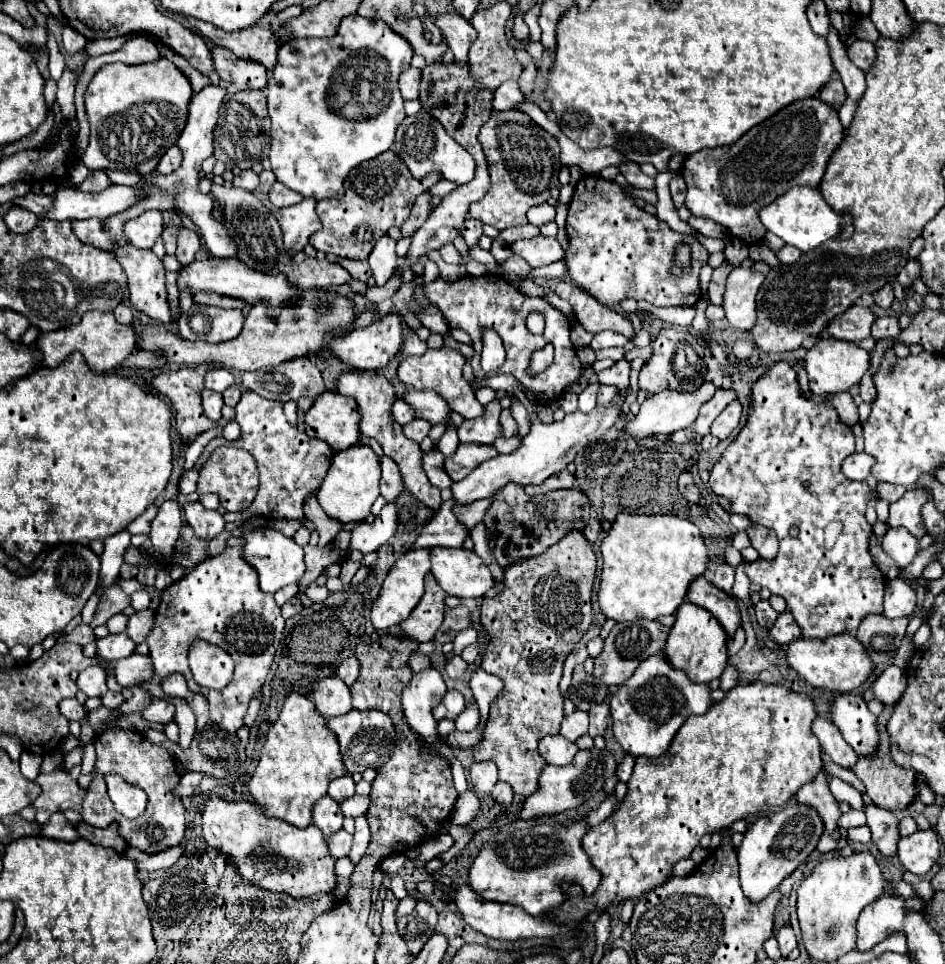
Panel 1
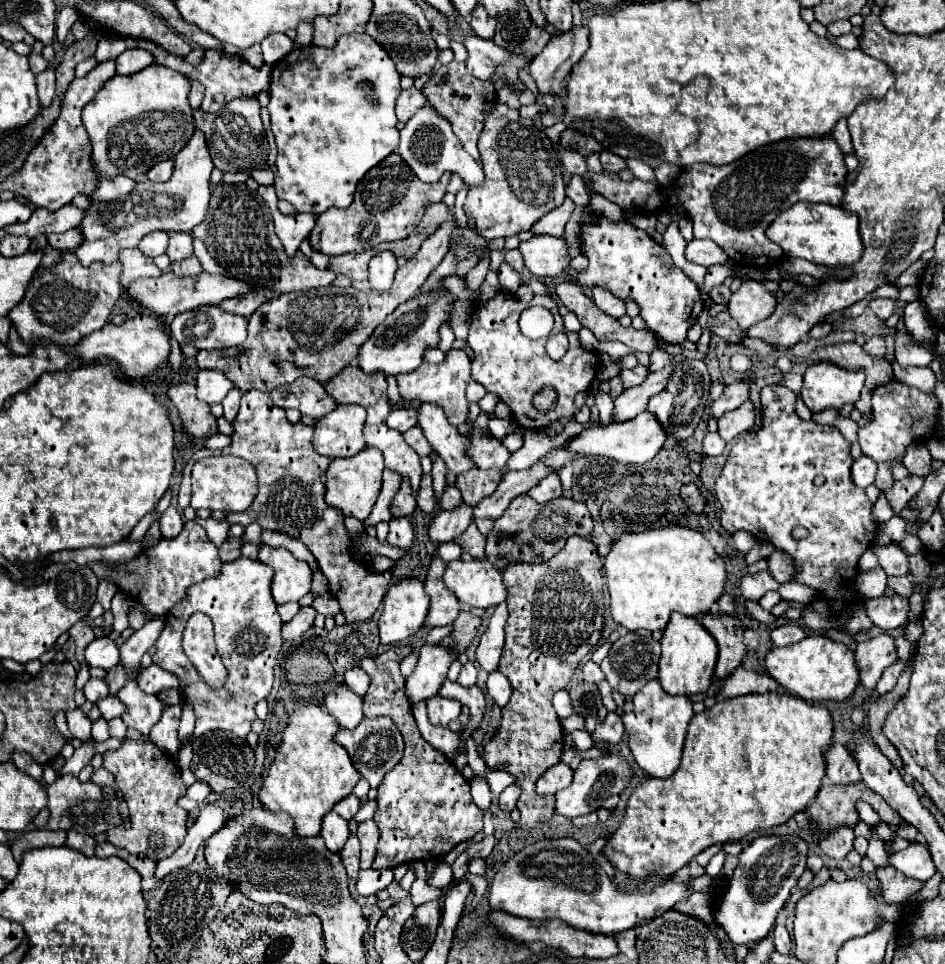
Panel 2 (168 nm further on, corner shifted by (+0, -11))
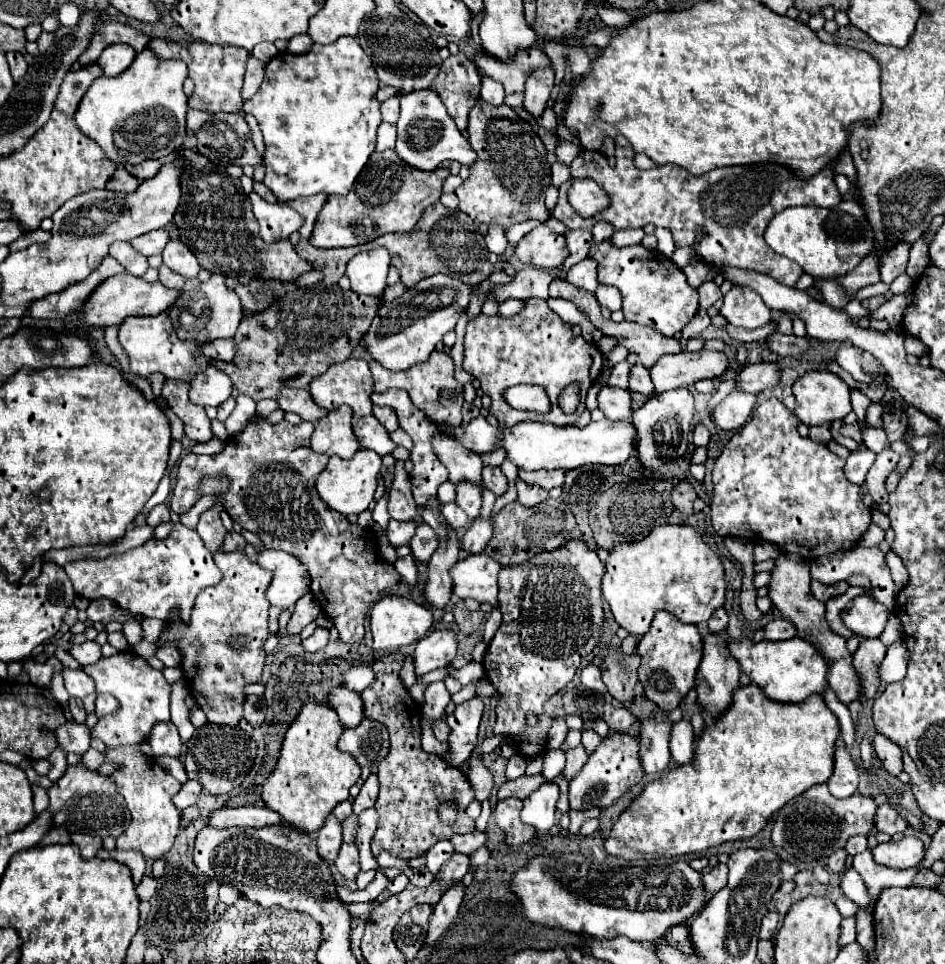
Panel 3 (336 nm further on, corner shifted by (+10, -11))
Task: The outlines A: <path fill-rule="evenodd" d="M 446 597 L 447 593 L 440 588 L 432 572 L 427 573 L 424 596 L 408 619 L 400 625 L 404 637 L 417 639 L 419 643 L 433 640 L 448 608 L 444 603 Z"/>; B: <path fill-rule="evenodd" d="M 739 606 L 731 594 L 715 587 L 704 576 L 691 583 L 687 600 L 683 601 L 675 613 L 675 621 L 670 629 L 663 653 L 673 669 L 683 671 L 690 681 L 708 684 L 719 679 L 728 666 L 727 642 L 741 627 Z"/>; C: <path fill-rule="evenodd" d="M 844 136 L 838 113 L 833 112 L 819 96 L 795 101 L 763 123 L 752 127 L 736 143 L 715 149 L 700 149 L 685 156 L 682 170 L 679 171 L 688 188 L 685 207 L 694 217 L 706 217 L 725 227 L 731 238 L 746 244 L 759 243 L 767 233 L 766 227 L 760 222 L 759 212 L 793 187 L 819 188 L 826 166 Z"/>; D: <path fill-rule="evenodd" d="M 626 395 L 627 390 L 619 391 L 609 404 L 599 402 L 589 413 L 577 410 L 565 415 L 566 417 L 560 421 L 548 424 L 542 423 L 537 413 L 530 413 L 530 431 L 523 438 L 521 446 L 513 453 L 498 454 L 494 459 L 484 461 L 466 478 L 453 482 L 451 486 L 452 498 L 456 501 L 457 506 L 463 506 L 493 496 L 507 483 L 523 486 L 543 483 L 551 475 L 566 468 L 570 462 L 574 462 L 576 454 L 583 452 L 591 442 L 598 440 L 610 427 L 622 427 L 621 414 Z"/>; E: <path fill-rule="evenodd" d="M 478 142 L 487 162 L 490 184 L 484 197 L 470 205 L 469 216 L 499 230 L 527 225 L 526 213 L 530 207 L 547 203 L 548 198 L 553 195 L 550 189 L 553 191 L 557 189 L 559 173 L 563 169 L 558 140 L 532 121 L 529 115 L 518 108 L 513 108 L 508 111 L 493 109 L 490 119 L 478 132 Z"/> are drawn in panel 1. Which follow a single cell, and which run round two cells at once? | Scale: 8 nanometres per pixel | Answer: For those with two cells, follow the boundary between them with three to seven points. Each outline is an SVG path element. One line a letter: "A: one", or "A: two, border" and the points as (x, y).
A: one
B: two, border (687, 601), (707, 610), (716, 619), (728, 640)
C: one
D: one
E: one

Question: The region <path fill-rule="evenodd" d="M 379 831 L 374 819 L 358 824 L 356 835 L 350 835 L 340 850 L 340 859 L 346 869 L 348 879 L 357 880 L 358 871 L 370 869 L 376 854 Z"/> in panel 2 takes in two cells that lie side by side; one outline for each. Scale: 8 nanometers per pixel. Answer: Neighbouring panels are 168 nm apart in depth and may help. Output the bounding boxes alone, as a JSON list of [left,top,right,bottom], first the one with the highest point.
[[356,819,379,869],[339,835,361,880]]

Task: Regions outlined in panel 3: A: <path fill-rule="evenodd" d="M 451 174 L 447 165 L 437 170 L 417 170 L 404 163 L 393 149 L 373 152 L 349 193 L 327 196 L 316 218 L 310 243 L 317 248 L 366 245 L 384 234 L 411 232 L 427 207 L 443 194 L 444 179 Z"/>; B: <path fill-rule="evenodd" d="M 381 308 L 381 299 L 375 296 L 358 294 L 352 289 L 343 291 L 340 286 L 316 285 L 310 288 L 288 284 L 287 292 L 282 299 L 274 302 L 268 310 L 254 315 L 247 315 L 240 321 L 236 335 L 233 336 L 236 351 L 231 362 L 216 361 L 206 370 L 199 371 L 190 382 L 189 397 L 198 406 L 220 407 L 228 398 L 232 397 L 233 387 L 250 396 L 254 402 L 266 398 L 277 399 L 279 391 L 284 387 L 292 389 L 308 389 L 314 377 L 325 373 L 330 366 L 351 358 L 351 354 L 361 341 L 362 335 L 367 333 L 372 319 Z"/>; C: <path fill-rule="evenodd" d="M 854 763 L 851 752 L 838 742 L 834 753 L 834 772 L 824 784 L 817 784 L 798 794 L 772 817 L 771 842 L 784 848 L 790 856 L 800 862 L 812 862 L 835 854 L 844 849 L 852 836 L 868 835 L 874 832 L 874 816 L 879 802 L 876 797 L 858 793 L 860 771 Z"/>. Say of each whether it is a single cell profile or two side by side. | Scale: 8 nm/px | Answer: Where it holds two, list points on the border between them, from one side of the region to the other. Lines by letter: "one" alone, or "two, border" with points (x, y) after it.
A: one
B: two, border (214, 364), (225, 373), (233, 386)
C: two, border (826, 783), (829, 791), (838, 798), (848, 797), (857, 792)

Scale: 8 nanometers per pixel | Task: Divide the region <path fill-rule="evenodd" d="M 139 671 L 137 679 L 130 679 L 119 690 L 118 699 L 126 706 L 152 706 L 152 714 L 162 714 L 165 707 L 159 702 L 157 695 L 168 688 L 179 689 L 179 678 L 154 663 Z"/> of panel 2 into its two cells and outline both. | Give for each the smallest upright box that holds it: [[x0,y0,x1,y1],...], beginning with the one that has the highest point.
[[135,663,179,695],[118,679,165,714]]

